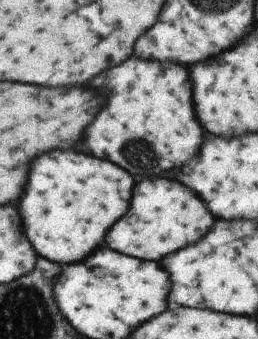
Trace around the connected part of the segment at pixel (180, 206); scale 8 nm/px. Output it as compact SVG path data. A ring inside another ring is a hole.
M153 178L135 184L127 216L113 224L105 242L111 250L123 252L127 256L159 262L163 256L173 254L187 244L195 244L199 238L203 238L211 224L211 214L189 188L177 180Z

